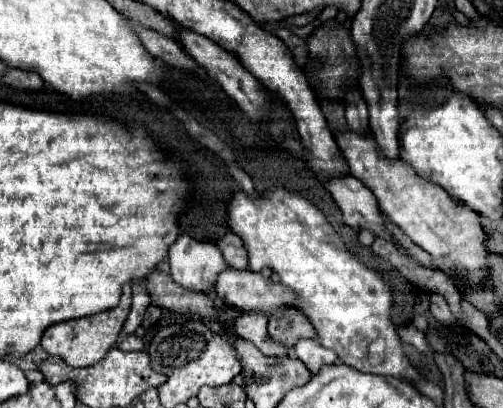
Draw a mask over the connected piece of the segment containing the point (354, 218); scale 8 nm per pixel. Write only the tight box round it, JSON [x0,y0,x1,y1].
[324,175,386,233]

